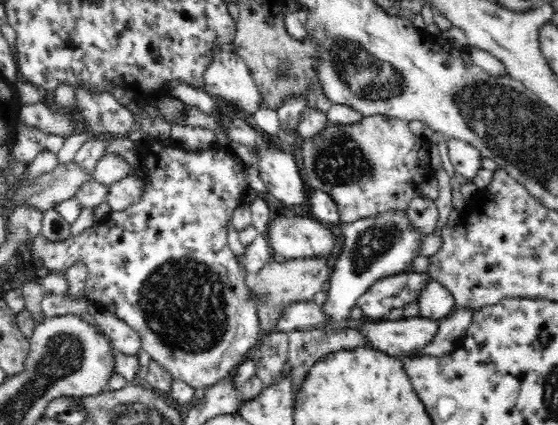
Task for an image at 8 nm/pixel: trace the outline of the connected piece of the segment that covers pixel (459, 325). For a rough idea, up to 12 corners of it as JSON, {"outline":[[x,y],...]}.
{"outline":[[452,311],[438,335],[423,348],[394,357],[443,357],[460,343],[472,311]]}

